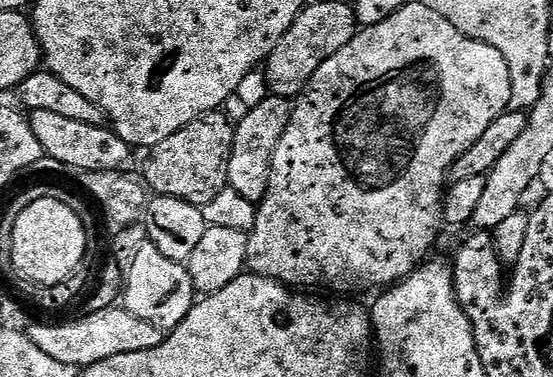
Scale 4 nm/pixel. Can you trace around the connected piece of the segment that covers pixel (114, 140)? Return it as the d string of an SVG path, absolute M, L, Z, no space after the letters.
M42 109L28 115L30 129L38 137L45 156L58 161L64 168L86 169L87 171L118 171L128 173L132 168L134 148L122 137L118 137L111 126L86 125L83 121L69 121L58 113L49 113Z

